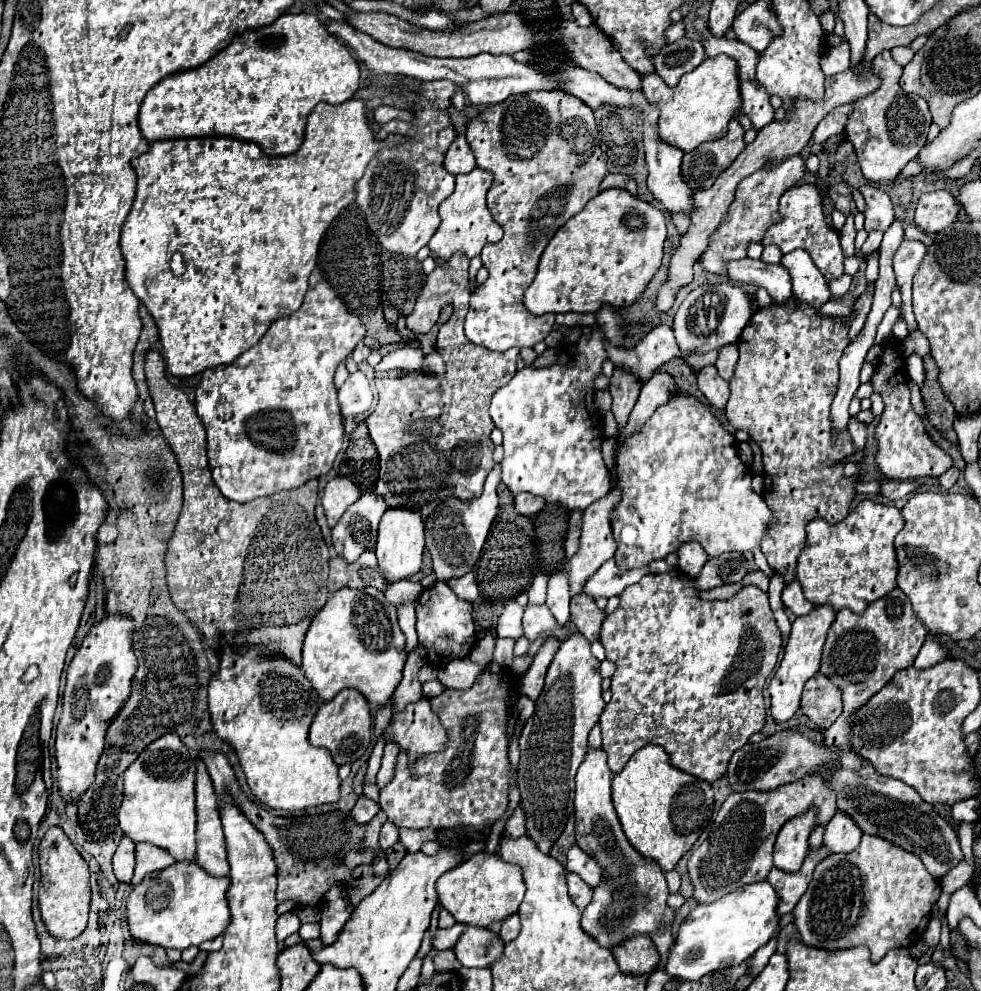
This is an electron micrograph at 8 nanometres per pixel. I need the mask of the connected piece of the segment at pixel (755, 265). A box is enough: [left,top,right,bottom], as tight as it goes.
[726,259,790,305]

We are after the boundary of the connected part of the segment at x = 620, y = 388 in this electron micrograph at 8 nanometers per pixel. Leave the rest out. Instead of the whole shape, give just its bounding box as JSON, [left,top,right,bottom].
[610,369,640,429]

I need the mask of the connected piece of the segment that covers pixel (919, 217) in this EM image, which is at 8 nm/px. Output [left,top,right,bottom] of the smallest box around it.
[914,189,960,233]

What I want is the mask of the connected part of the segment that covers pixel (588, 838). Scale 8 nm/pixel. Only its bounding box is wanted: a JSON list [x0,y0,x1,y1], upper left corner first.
[574,749,678,951]

